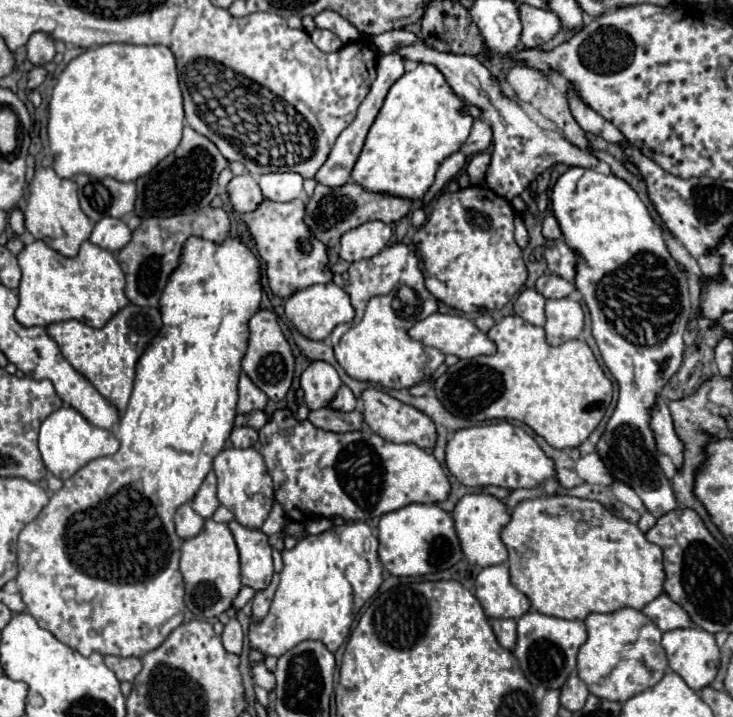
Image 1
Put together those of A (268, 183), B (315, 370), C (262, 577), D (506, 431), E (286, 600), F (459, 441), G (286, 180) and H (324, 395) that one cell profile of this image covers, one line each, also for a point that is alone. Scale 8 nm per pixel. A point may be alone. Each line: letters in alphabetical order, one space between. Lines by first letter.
A G
B H
C
D F
E

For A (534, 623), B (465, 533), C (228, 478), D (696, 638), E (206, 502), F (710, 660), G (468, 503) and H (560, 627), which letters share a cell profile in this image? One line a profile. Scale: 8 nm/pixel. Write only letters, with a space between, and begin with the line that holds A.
A H
B G
C
D F
E

